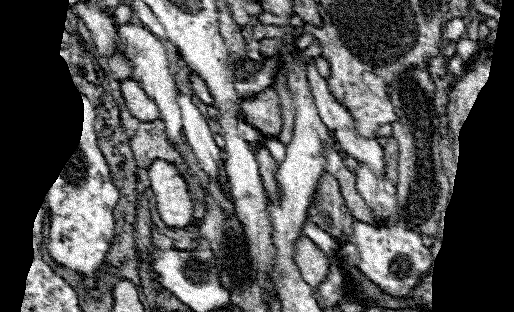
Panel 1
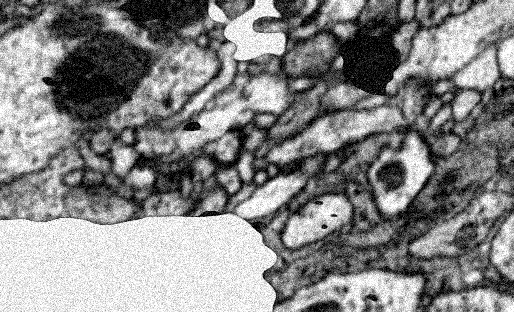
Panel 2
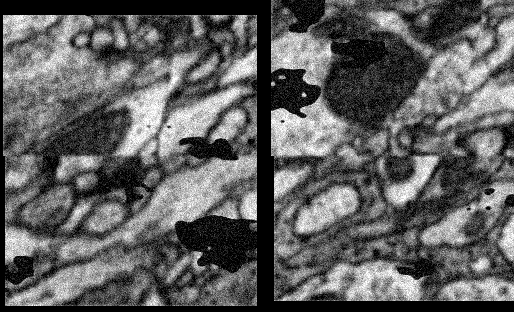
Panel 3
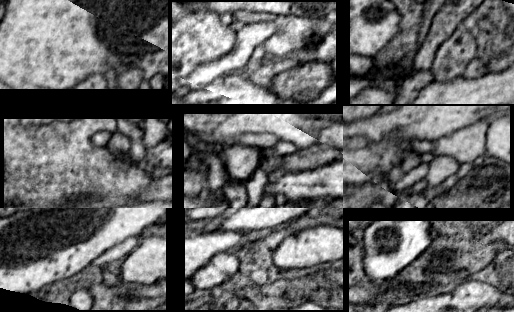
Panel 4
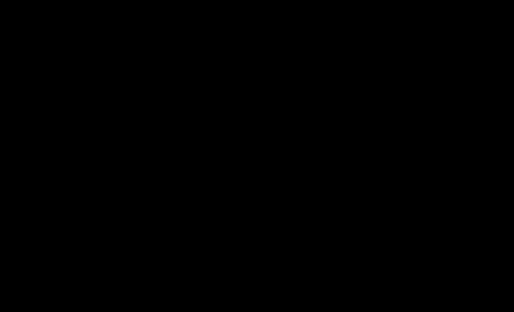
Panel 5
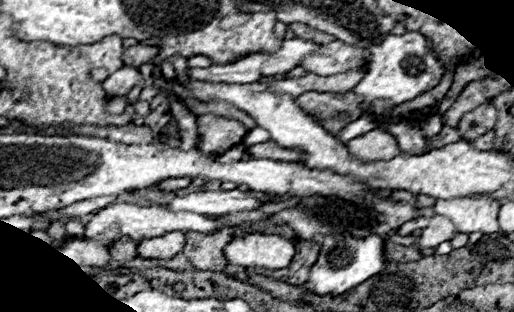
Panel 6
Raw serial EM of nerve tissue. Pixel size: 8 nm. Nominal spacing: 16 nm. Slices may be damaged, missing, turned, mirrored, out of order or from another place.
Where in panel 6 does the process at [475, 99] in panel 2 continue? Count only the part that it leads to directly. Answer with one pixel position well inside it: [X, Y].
[439, 229]

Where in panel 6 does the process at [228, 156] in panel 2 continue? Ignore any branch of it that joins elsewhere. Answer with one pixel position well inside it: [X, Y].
[216, 135]

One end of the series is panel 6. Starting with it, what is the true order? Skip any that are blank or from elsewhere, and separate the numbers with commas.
6, 1, 3, 4, 2

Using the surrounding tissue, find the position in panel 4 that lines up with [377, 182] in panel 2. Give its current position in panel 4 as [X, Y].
[373, 242]

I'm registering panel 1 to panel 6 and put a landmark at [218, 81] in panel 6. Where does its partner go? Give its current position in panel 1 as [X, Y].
[311, 92]

